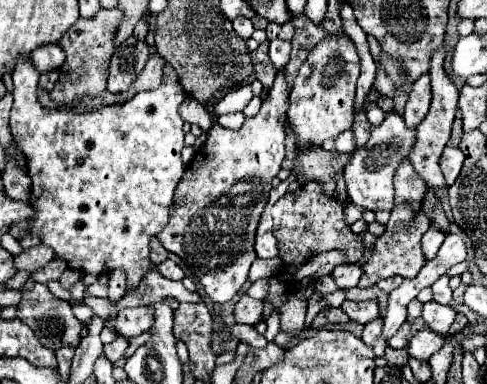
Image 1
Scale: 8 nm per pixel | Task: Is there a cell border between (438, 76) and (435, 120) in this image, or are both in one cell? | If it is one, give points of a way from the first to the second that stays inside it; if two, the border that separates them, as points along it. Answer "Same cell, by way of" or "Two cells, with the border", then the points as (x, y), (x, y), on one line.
Same cell, by way of (437, 98)

